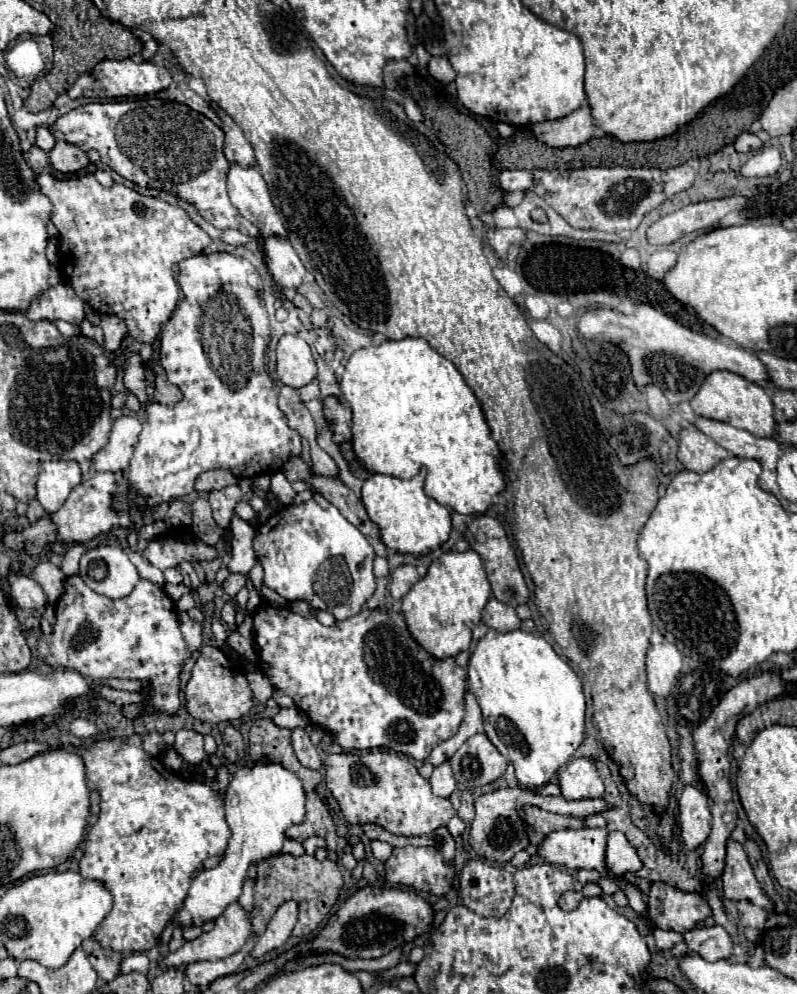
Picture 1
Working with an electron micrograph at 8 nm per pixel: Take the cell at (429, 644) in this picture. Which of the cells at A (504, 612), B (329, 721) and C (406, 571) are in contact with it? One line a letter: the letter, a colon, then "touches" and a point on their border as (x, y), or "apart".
A: touches (484, 608)
B: touches (419, 643)
C: touches (410, 589)

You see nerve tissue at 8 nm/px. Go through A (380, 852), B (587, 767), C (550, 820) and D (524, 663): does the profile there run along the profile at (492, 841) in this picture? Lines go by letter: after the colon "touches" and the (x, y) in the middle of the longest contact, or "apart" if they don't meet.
A: apart
B: touches (580, 799)
C: touches (525, 818)
D: touches (527, 787)

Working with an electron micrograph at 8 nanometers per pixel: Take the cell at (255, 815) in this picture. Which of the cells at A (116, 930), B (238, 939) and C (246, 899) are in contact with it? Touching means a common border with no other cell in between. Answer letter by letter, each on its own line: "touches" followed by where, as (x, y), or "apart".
A: touches (228, 824)
B: touches (224, 908)
C: touches (241, 888)

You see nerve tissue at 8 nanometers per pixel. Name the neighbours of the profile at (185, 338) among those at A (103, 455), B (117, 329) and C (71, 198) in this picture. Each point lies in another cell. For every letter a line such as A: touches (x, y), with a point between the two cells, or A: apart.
A: touches (135, 445)
B: apart
C: touches (178, 287)

